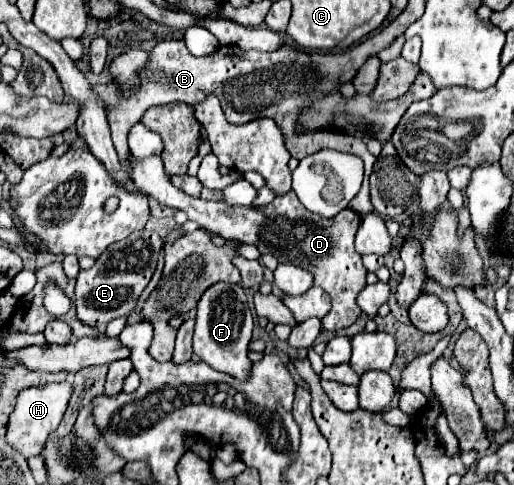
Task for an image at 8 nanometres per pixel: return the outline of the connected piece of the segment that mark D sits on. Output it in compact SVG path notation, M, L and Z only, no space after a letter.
M159 156L133 160L133 184L137 190L147 192L159 204L183 210L189 220L197 222L201 228L219 234L223 238L233 238L243 244L253 244L261 254L273 254L281 264L293 264L309 270L313 274L313 284L321 286L331 296L331 310L321 320L325 330L343 330L351 326L361 308L357 306L357 294L367 286L367 268L361 262L361 254L353 248L361 216L351 208L341 210L335 218L323 218L309 212L297 198L293 190L277 196L267 206L229 206L225 200L201 200L185 194L169 182Z

